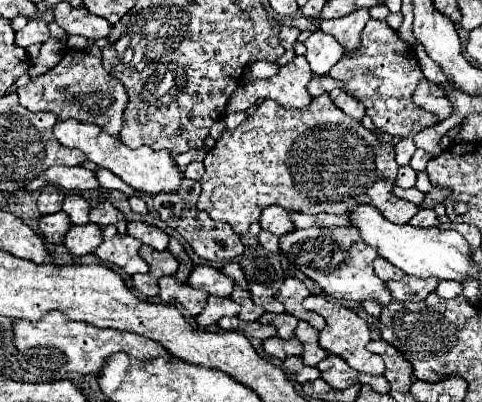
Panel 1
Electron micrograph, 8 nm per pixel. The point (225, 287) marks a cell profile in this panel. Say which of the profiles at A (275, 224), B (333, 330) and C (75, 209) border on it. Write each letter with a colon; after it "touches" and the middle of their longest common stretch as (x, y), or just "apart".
A: apart
B: apart
C: apart

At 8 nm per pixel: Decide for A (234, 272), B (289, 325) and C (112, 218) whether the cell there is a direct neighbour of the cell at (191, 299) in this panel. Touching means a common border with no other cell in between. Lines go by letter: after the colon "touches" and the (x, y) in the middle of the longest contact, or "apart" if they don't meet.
A: apart
B: apart
C: apart

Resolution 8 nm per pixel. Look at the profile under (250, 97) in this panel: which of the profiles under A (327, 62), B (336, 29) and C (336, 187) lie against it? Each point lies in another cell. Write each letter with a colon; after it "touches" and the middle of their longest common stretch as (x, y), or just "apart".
A: touches (309, 65)
B: apart
C: touches (286, 107)

